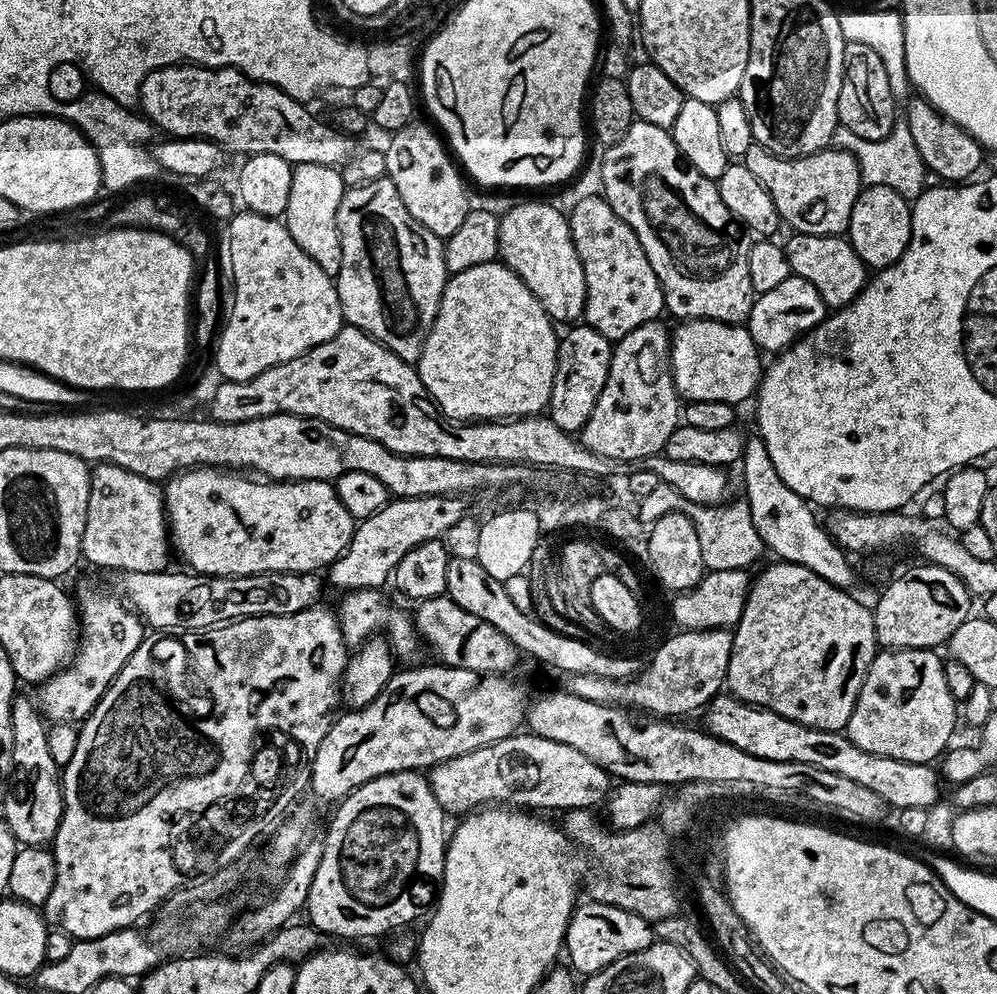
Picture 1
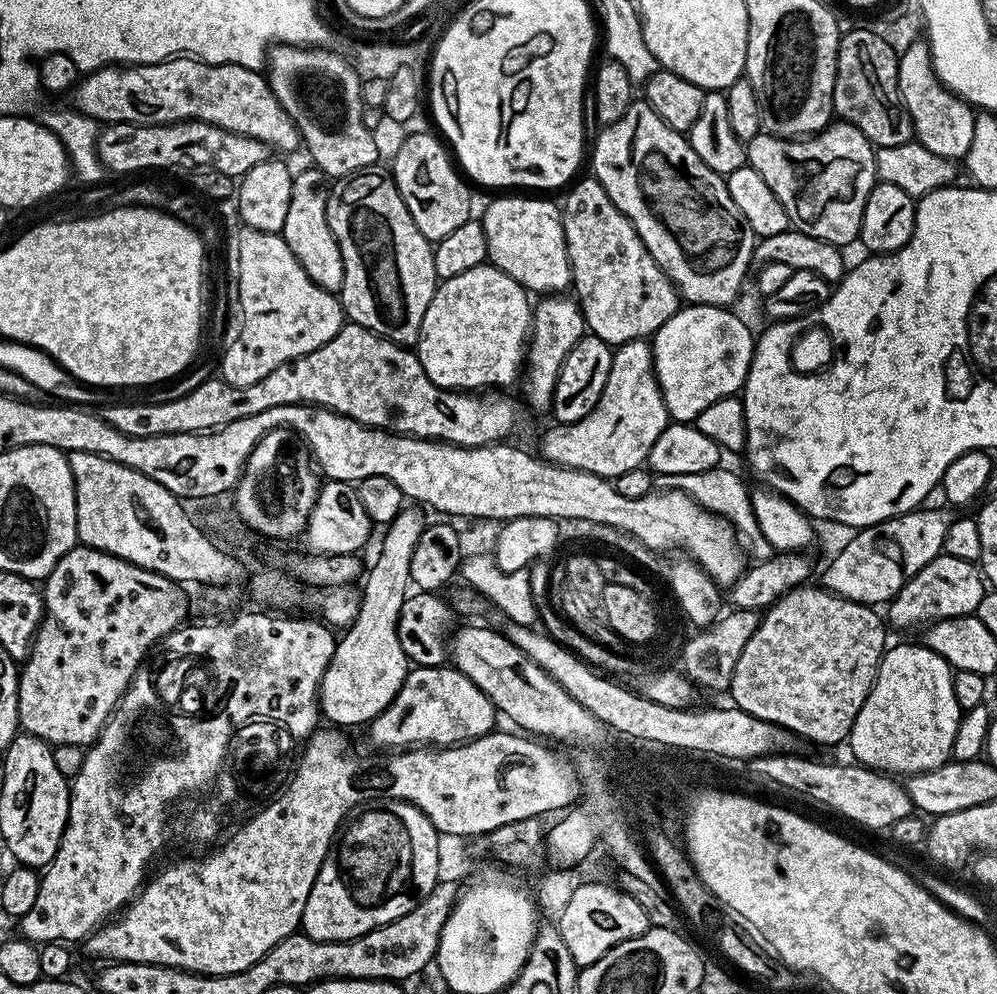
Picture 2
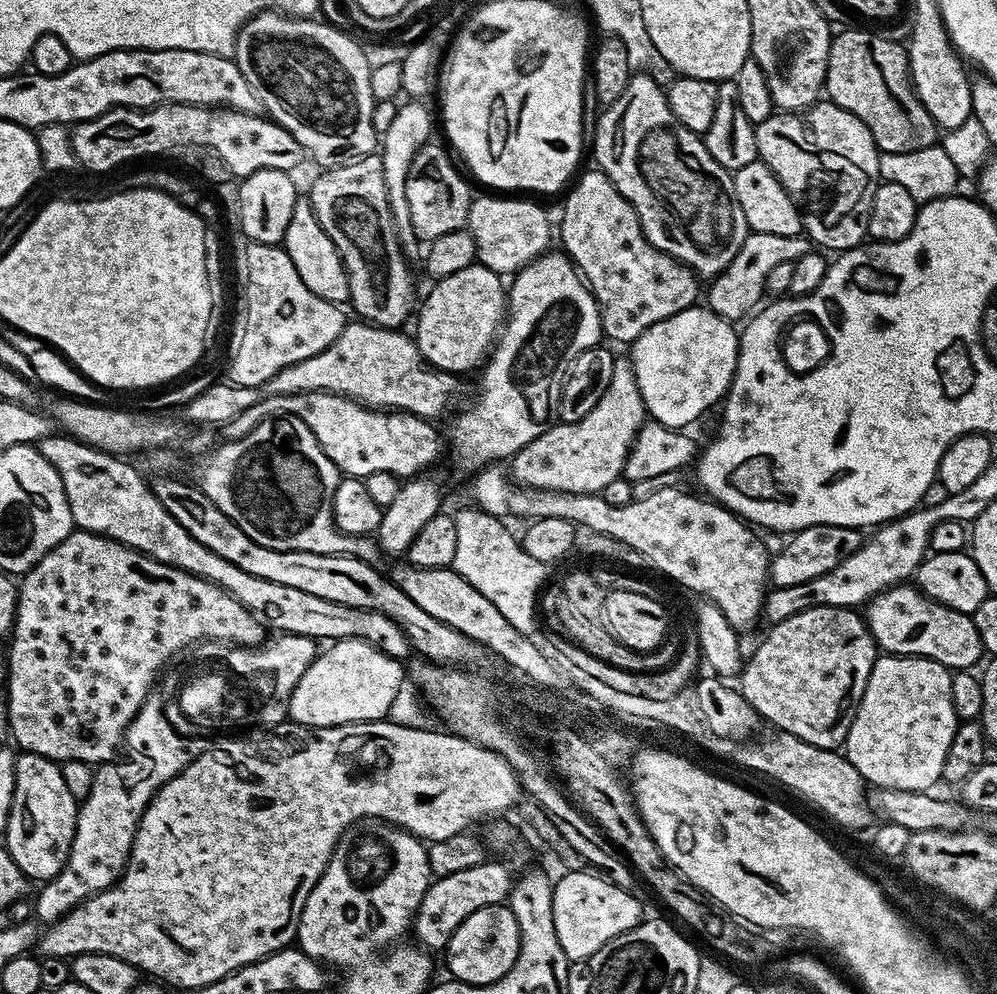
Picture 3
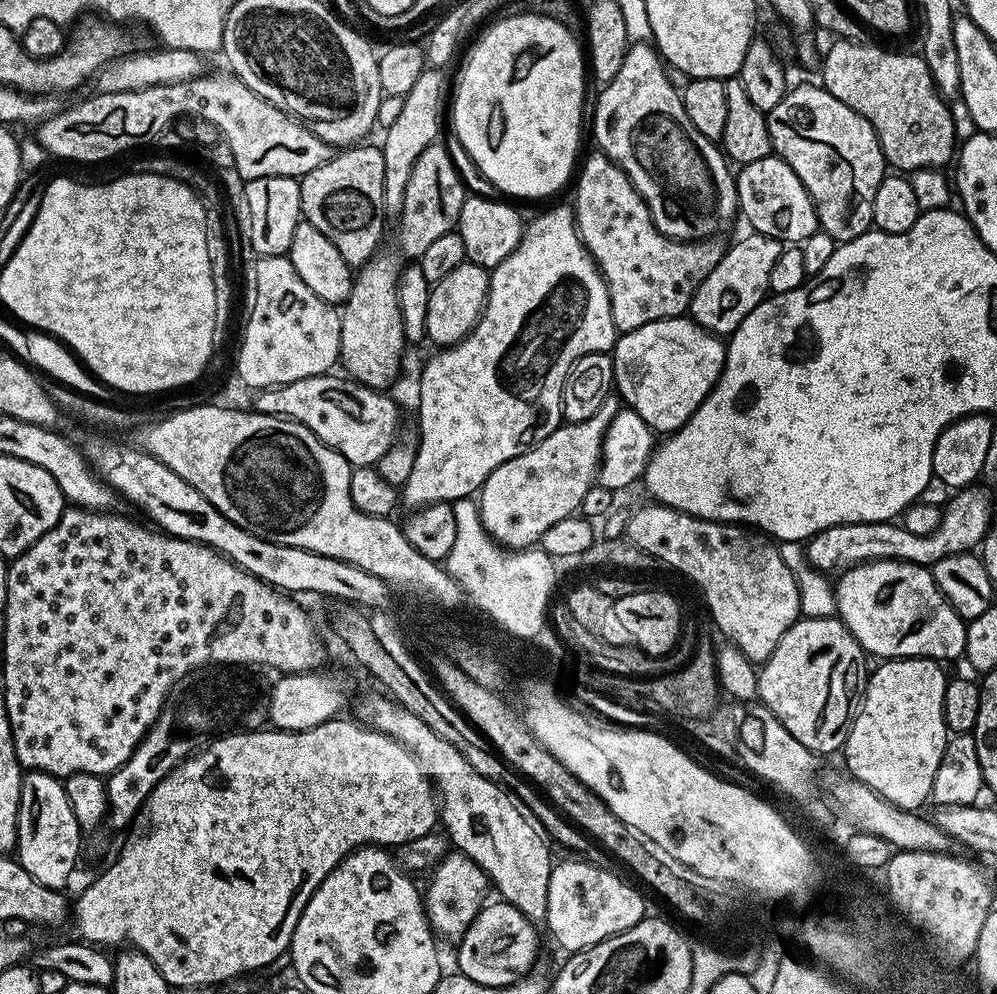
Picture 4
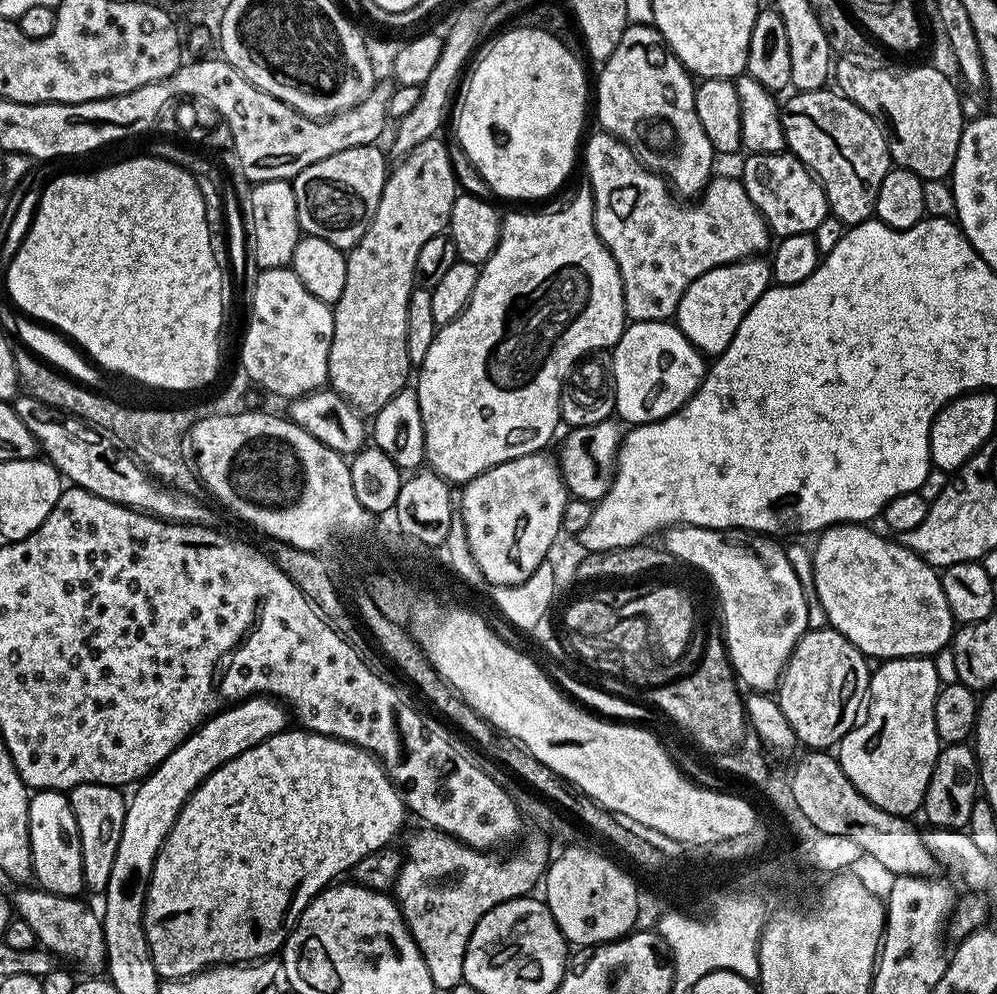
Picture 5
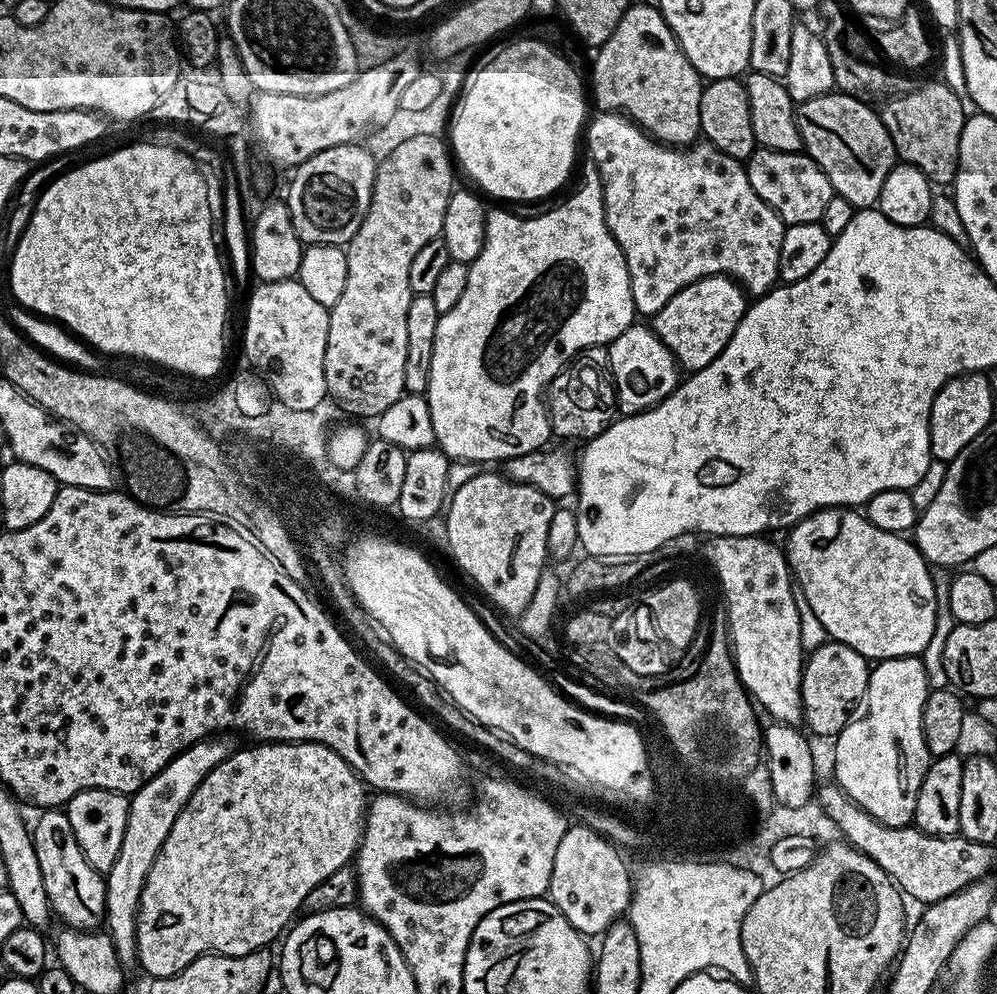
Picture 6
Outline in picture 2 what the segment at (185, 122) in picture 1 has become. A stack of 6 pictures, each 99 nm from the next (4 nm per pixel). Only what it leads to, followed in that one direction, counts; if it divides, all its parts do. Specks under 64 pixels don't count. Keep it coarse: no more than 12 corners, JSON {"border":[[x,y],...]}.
{"border":[[181,54],[98,68],[74,108],[104,126],[201,120],[302,144],[259,71]]}

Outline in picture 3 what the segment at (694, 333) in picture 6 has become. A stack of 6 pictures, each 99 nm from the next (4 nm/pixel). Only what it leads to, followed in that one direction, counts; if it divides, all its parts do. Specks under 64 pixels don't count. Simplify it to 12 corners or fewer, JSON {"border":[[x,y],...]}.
{"border":[[749,231],[709,283],[707,307],[743,321],[770,270],[809,251],[807,235]]}

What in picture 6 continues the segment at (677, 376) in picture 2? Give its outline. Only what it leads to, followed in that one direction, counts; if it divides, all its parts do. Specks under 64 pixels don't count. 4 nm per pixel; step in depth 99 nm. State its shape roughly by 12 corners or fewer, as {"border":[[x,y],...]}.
{"border":[[651,327],[607,345],[621,413],[672,393],[678,365]]}

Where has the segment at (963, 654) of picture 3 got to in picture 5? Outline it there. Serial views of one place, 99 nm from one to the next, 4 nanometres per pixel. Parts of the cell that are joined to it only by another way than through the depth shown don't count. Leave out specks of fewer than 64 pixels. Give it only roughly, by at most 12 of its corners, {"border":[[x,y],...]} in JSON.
{"border":[[815,537],[825,618],[865,657],[935,657],[954,621],[899,539]]}

